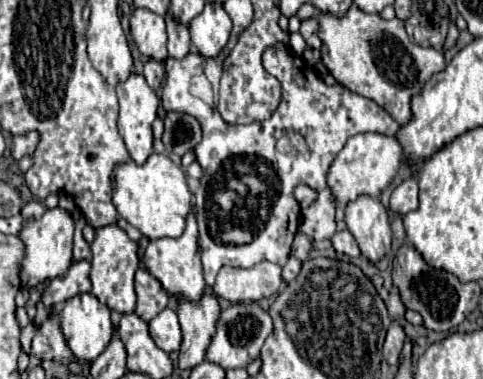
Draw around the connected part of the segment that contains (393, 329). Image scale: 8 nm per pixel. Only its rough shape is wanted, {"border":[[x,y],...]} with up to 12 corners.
{"border":[[398,321],[390,323],[384,359],[398,363],[404,337]]}

